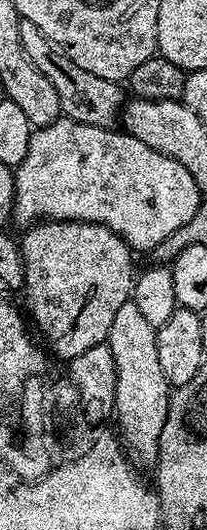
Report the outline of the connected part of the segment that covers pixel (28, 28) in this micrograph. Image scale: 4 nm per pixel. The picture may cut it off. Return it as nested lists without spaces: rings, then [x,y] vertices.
[[[21,21],[20,27],[22,28],[22,48],[26,48],[26,56],[34,64],[34,68],[38,68],[38,72],[42,72],[46,80],[50,80],[54,92],[58,92],[61,115],[82,124],[111,127],[112,117],[115,114],[117,117],[118,108],[125,105],[125,87],[118,82],[102,80],[102,76],[94,76],[94,72],[86,72],[86,68],[78,68],[78,64],[74,64],[70,56],[66,56],[59,48],[53,46],[42,32],[42,28],[38,28],[38,24]]]

